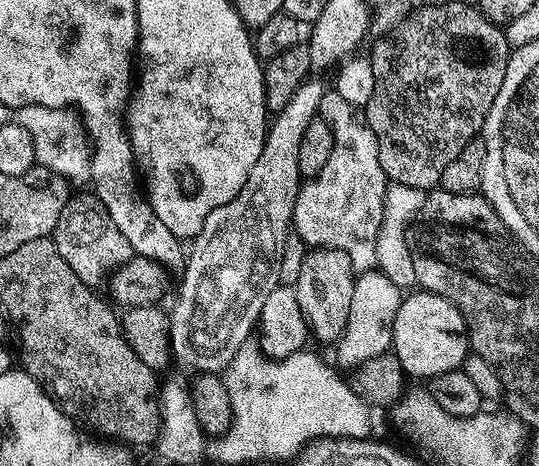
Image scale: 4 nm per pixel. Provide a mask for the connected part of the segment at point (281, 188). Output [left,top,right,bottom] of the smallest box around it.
[169,78,325,374]

